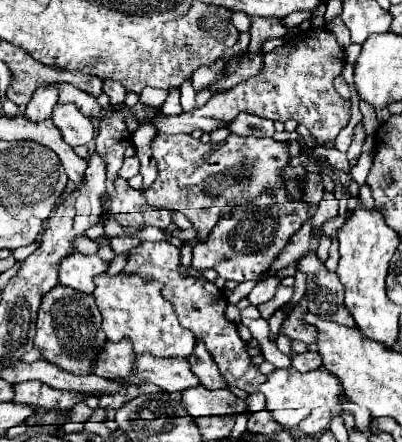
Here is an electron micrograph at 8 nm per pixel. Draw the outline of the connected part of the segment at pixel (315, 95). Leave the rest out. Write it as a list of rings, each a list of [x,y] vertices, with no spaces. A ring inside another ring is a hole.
[[[311,28],[289,38],[283,46],[265,54],[263,72],[247,82],[227,90],[223,94],[213,94],[211,100],[193,112],[183,112],[179,116],[155,116],[155,124],[163,134],[191,134],[193,130],[213,132],[227,126],[237,118],[239,112],[269,120],[295,120],[303,124],[319,146],[335,142],[341,128],[347,126],[351,118],[351,102],[341,98],[333,86],[333,80],[341,74],[345,66],[345,50],[337,44],[335,34],[325,28]]]

